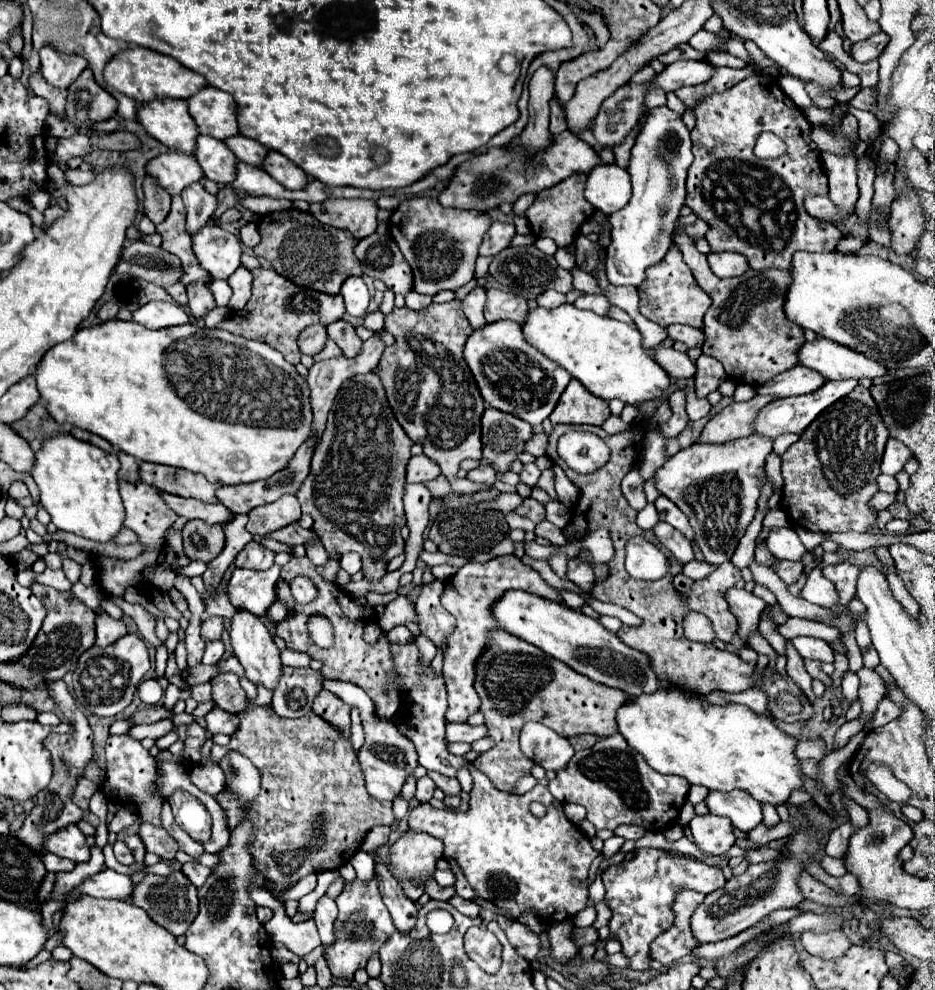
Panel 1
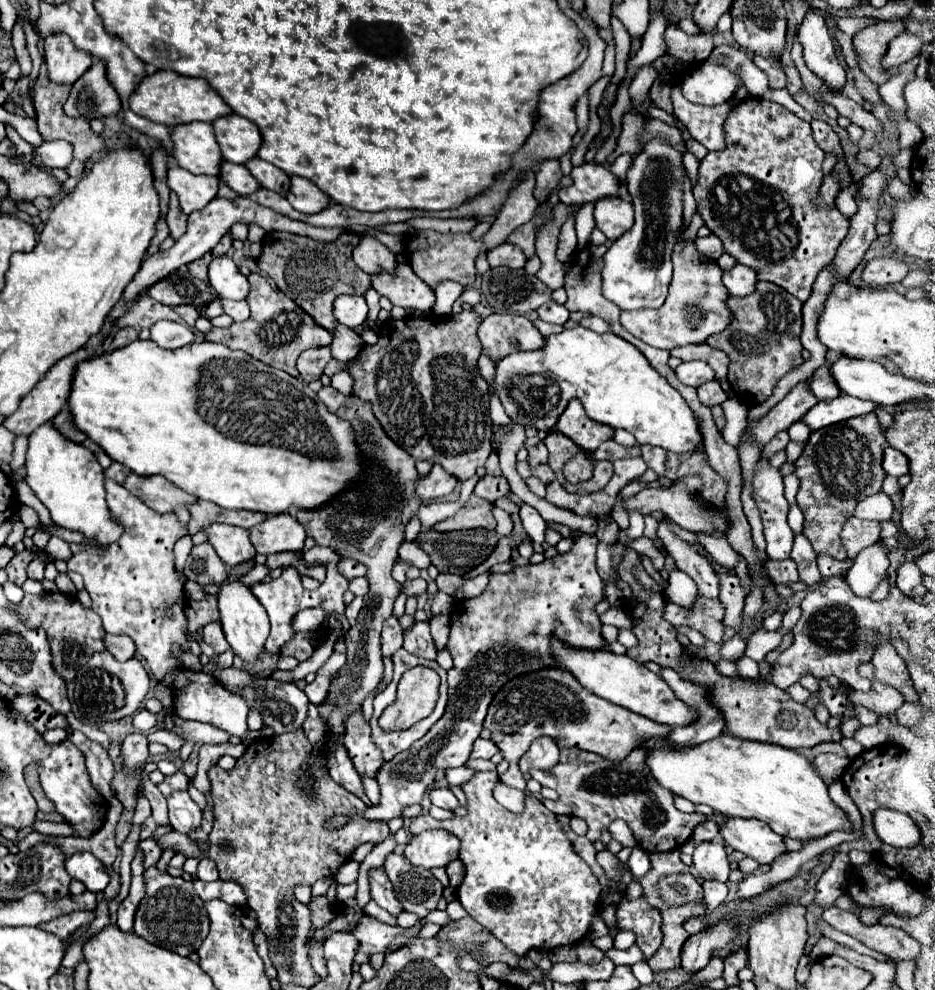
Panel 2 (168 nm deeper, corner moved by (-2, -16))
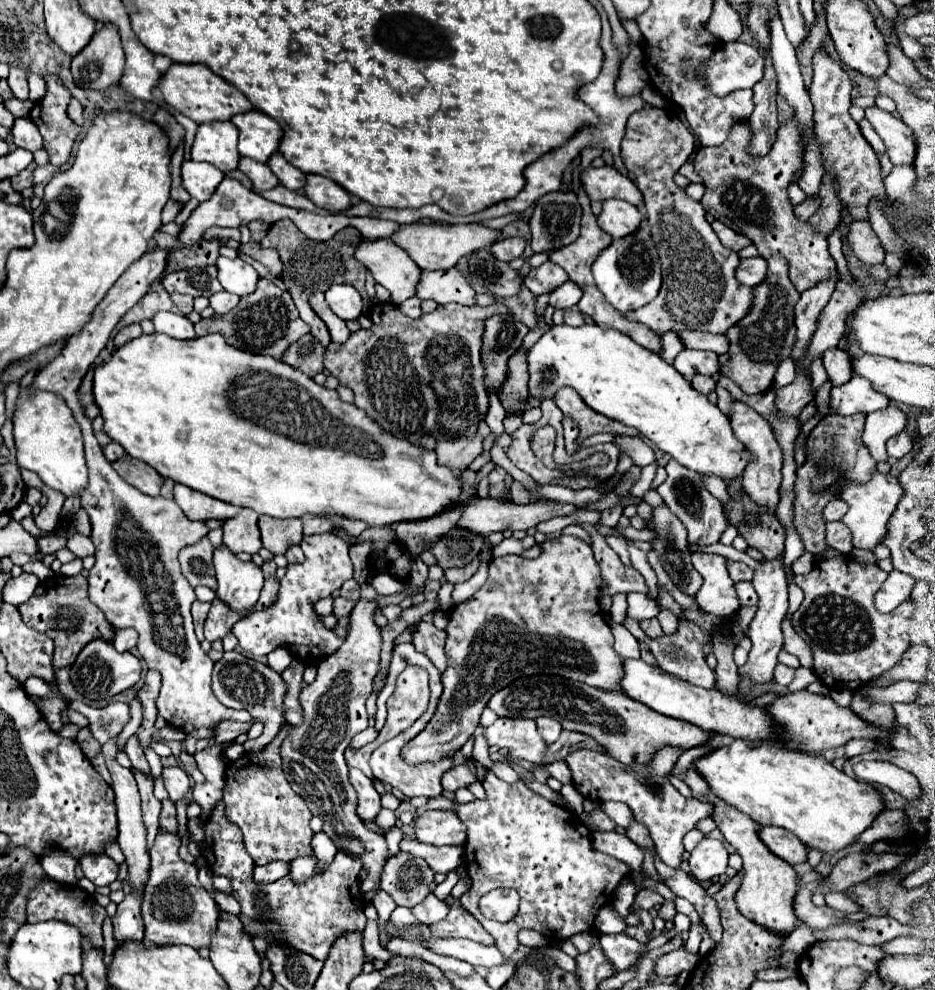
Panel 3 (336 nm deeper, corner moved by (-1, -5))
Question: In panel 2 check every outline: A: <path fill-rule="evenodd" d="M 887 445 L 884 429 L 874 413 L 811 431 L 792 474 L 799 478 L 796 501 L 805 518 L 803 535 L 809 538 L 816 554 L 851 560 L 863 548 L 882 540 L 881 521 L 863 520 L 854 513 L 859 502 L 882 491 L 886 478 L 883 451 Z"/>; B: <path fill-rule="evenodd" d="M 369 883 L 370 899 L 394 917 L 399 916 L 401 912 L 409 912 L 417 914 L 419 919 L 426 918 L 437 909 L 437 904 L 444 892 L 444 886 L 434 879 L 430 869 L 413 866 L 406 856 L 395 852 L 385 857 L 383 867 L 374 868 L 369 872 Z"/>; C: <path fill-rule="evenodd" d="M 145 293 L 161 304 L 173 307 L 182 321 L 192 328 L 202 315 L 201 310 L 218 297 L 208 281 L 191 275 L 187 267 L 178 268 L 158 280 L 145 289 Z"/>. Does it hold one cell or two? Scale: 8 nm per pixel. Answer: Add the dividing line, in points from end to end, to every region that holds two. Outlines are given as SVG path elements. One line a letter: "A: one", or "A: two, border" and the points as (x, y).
A: two, border (853, 517), (842, 525), (840, 534), (849, 559)
B: two, border (383, 867), (384, 872), (392, 883), (394, 894), (404, 911)
C: two, border (173, 307), (177, 304), (192, 304), (200, 310)

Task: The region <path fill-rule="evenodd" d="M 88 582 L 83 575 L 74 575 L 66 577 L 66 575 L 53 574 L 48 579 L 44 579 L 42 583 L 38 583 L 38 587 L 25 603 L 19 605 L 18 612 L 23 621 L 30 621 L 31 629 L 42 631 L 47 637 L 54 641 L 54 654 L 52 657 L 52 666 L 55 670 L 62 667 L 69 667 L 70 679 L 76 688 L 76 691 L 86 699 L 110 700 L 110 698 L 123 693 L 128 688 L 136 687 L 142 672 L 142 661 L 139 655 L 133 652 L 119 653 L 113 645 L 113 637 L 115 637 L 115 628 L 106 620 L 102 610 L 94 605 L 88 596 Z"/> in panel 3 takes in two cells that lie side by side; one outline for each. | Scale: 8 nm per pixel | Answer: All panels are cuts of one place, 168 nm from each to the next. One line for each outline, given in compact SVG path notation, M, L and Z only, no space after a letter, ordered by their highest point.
M53 574L38 583L34 594L17 607L22 620L30 621L31 629L42 631L54 641L52 666L55 670L70 668L82 648L90 641L105 639L113 642L115 637L115 628L106 620L102 610L90 601L87 587L87 579L81 574L73 577Z
M105 639L92 640L82 648L76 661L69 668L70 679L76 691L86 699L110 700L110 698L123 693L128 688L136 687L142 672L142 661L139 655L133 652L119 653L113 642Z

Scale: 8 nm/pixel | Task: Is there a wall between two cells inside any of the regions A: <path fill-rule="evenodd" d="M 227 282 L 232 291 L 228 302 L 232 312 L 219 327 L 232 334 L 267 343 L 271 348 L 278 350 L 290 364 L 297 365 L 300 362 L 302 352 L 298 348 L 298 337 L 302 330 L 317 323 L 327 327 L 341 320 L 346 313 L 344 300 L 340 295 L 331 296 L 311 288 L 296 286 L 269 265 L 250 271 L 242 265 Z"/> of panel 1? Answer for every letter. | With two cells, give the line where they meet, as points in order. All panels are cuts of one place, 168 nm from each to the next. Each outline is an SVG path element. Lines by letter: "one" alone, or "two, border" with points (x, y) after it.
A: two, border (250, 271), (252, 276), (251, 295), (243, 307), (232, 311)

